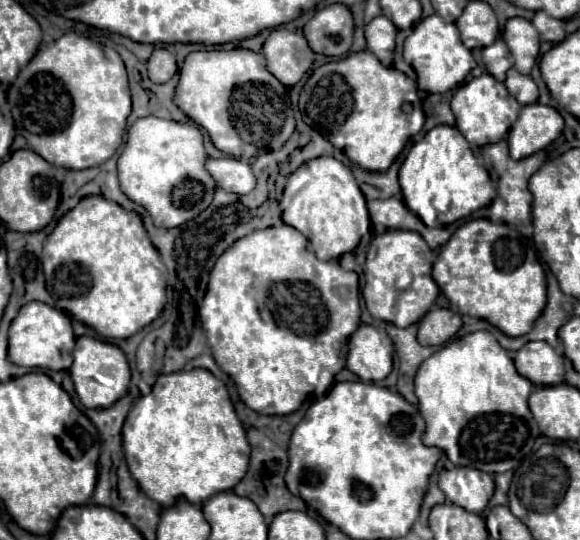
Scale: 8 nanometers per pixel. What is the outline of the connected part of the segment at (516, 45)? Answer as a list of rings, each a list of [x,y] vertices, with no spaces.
[[[521,17],[509,19],[503,29],[503,41],[511,51],[515,69],[529,75],[539,55],[539,33],[535,31],[533,23]]]

